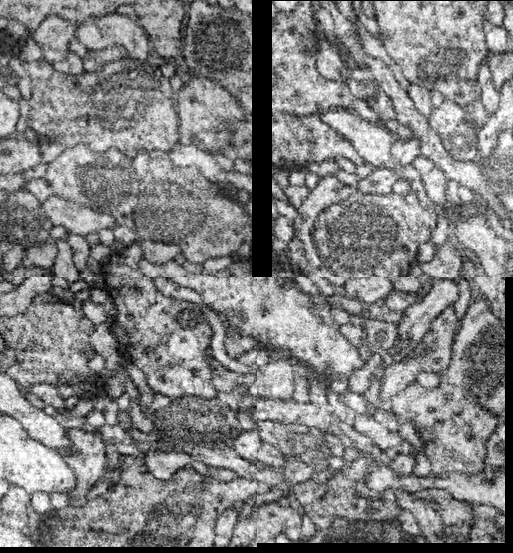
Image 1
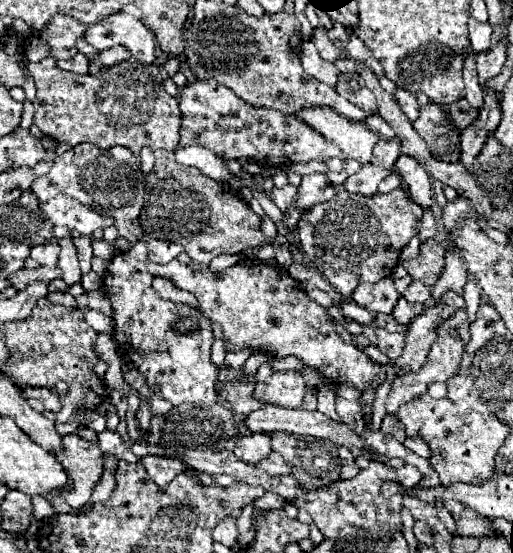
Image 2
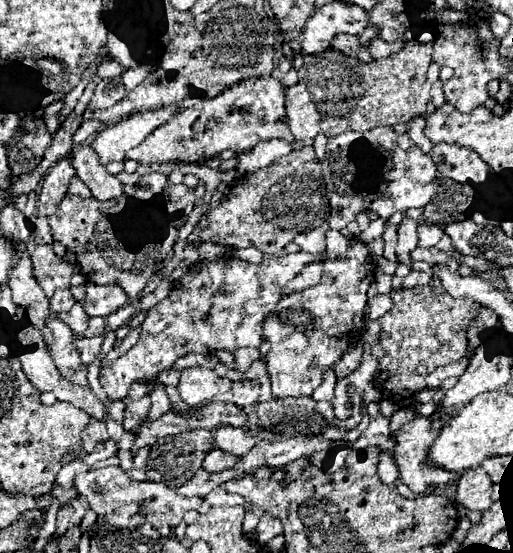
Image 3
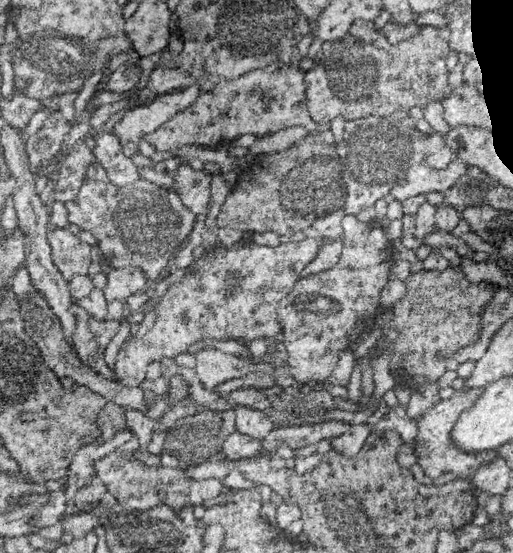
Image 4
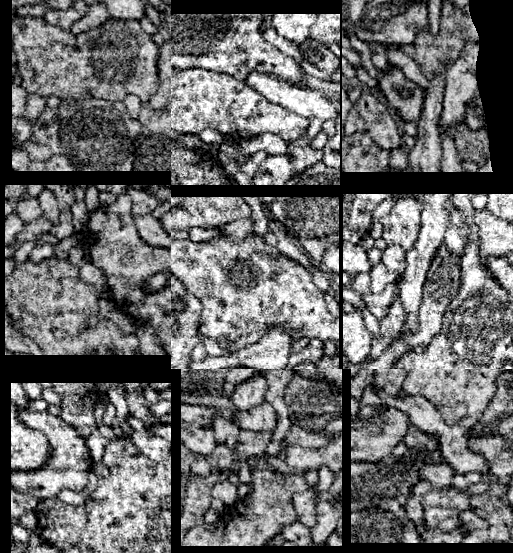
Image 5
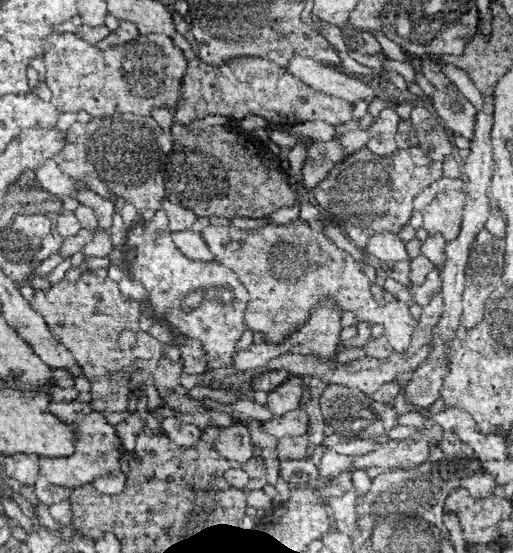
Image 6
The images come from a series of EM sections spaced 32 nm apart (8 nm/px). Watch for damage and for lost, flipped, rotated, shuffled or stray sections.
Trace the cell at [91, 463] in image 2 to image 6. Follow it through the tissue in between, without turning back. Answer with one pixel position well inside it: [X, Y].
[100, 449]

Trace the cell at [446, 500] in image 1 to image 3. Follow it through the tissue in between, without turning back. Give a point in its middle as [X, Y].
[8, 540]

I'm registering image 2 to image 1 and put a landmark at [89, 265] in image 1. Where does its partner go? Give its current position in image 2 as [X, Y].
[94, 265]

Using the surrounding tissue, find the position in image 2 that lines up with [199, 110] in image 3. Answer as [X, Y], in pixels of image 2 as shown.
[265, 112]

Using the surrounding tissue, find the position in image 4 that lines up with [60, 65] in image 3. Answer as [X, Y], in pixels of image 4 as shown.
[78, 50]

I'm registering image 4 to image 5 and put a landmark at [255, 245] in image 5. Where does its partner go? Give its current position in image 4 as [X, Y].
[215, 254]

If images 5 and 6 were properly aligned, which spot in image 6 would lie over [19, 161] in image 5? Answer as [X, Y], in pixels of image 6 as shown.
[49, 178]

